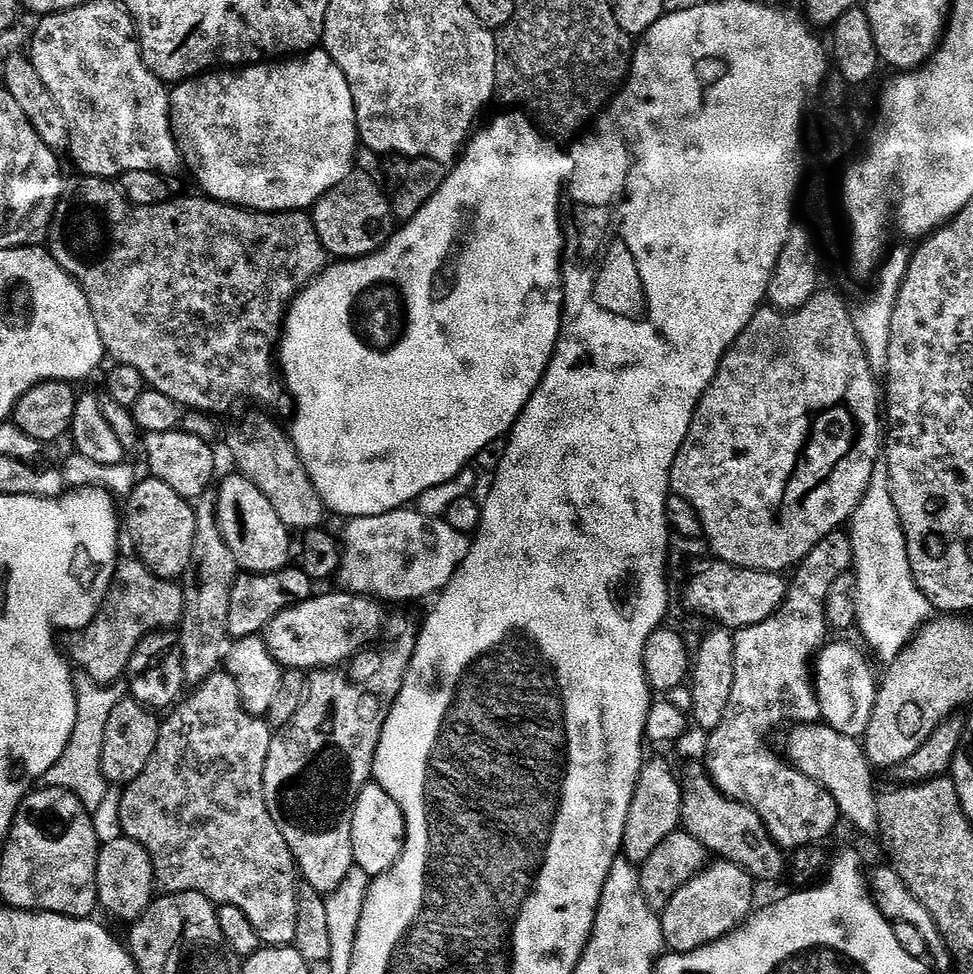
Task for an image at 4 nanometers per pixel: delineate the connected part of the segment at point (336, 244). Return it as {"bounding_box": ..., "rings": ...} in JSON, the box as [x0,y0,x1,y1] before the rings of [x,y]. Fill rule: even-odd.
{"bounding_box":[310,180,394,260],"rings":[[[343,180],[311,209],[310,215],[318,230],[325,253],[332,258],[359,260],[388,243],[394,231],[394,217],[389,197],[372,180]]]}

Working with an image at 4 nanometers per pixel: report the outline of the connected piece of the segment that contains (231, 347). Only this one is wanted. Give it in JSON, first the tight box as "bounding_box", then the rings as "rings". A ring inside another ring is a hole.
{"bounding_box":[46,178,286,412],"rings":[[[84,178],[81,184],[71,185],[70,192],[76,196],[108,196],[104,200],[104,224],[96,217],[92,208],[72,208],[71,195],[64,195],[56,206],[56,213],[52,215],[52,226],[48,229],[46,247],[51,252],[58,266],[69,272],[78,282],[78,286],[86,294],[90,302],[90,310],[94,314],[94,322],[98,326],[98,334],[104,343],[105,353],[114,358],[117,365],[134,367],[142,374],[145,385],[149,389],[161,392],[172,399],[181,409],[193,408],[196,412],[228,412],[235,400],[257,400],[257,405],[268,406],[282,396],[282,384],[278,379],[278,345],[284,330],[286,320],[278,320],[278,310],[260,310],[260,296],[250,296],[252,284],[252,258],[256,258],[254,250],[260,244],[266,244],[272,234],[272,222],[276,220],[276,212],[254,212],[246,208],[237,208],[235,204],[224,204],[221,200],[210,200],[203,194],[184,196],[181,200],[172,200],[163,208],[153,203],[147,208],[136,207],[127,198],[112,196],[117,185],[104,178]]]}

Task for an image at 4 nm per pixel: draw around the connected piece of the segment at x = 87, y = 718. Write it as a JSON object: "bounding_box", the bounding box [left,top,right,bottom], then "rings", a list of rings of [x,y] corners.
{"bounding_box":[45,670,128,813],"rings":[[[80,670],[73,675],[76,685],[76,722],[74,734],[63,752],[63,758],[48,771],[45,785],[49,788],[70,790],[83,803],[88,812],[95,813],[106,798],[108,780],[101,768],[102,746],[105,745],[106,725],[110,714],[120,701],[127,699],[128,687],[124,684],[100,684],[93,675]]]}

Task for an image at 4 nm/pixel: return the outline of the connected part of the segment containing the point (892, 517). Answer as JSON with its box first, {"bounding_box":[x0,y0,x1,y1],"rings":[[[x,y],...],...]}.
{"bounding_box":[850,462,934,662],"rings":[[[878,462],[874,466],[870,486],[850,521],[850,539],[854,576],[856,572],[855,627],[860,628],[865,642],[872,647],[873,657],[891,662],[900,657],[913,636],[933,619],[934,606],[916,585],[916,575],[908,561],[908,547],[894,506],[887,463]]]}

